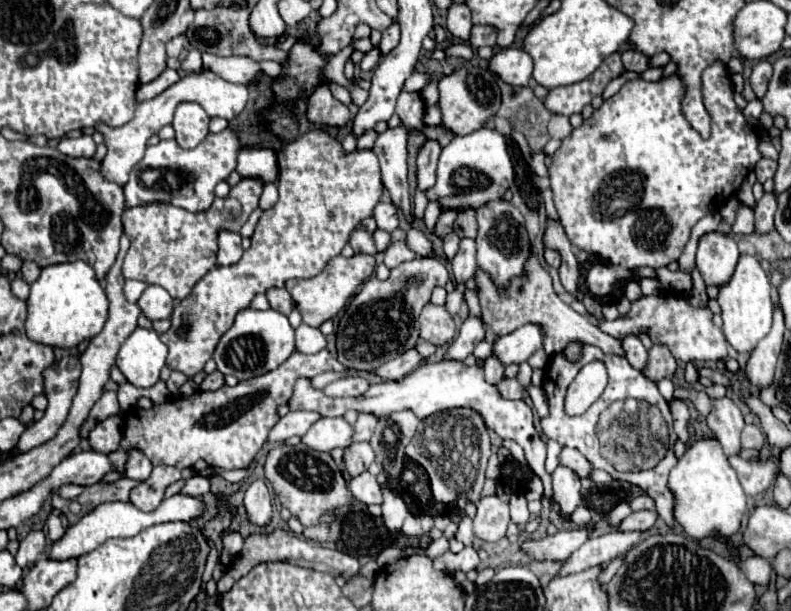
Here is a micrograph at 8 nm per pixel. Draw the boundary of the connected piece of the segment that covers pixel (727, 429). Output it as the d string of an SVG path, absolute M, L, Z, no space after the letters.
M724 397L724 399L712 401L712 411L706 419L708 419L710 431L718 437L724 453L730 457L736 457L742 449L740 433L746 425L742 411L734 405L732 399Z

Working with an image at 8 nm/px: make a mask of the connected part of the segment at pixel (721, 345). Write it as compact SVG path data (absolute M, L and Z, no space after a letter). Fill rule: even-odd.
M642 295L632 301L630 313L618 315L618 319L608 321L602 319L598 325L604 333L622 339L626 335L642 335L648 333L650 339L658 345L666 345L674 359L692 363L692 361L718 361L726 357L726 337L712 323L712 311L708 307L694 307L686 297L676 295Z

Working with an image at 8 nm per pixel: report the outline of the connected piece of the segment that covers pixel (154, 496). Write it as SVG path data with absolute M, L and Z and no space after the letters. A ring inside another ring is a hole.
M164 465L154 467L150 479L142 481L138 487L132 489L132 493L130 493L132 505L138 507L140 511L154 511L162 503L166 487L176 483L178 479L180 479L178 469L164 467Z

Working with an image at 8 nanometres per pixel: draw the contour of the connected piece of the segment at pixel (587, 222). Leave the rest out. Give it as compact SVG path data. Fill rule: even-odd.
M714 61L702 73L702 101L712 119L708 139L702 139L702 135L686 121L686 115L682 113L684 91L686 87L678 73L654 83L644 79L628 81L616 95L606 99L590 119L574 129L552 155L550 183L554 205L568 239L578 249L607 261L594 264L586 274L586 284L594 295L610 293L616 279L630 279L632 269L636 267L666 267L670 261L678 259L698 219L720 209L762 159L758 149L760 137L734 103L728 69L722 61Z

